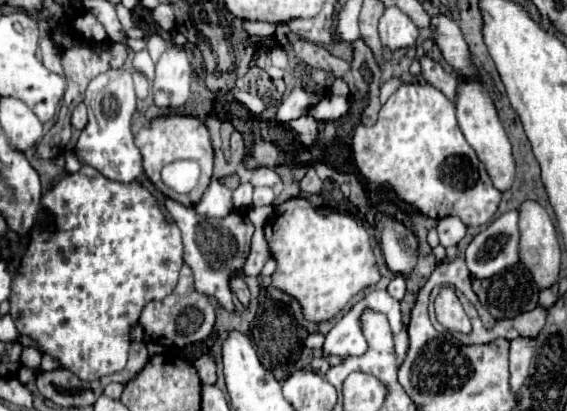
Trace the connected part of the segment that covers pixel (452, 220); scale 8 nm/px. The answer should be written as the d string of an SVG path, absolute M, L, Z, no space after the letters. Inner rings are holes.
M446 216L446 218L442 218L442 220L438 222L436 230L438 230L438 236L440 236L440 244L442 244L442 246L454 246L454 244L458 244L458 242L464 238L464 234L466 234L464 222L462 222L460 218L456 218L456 216Z

